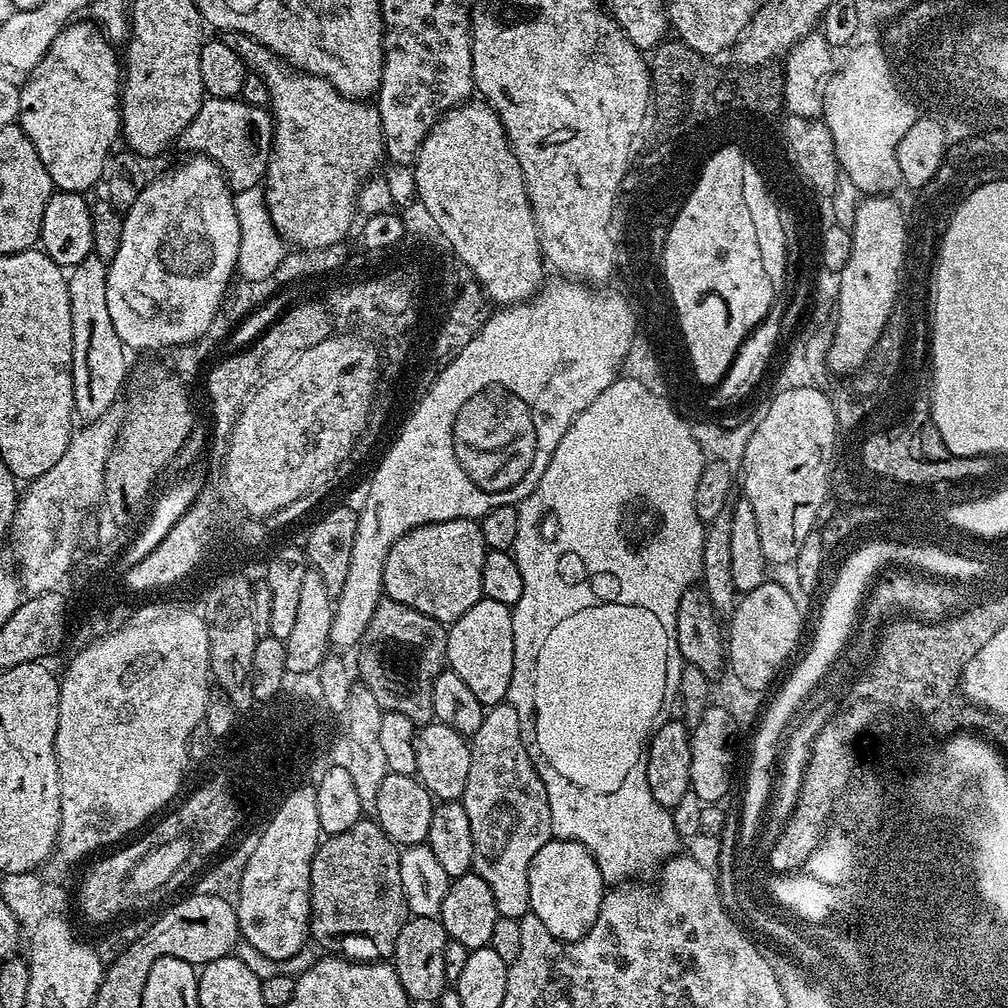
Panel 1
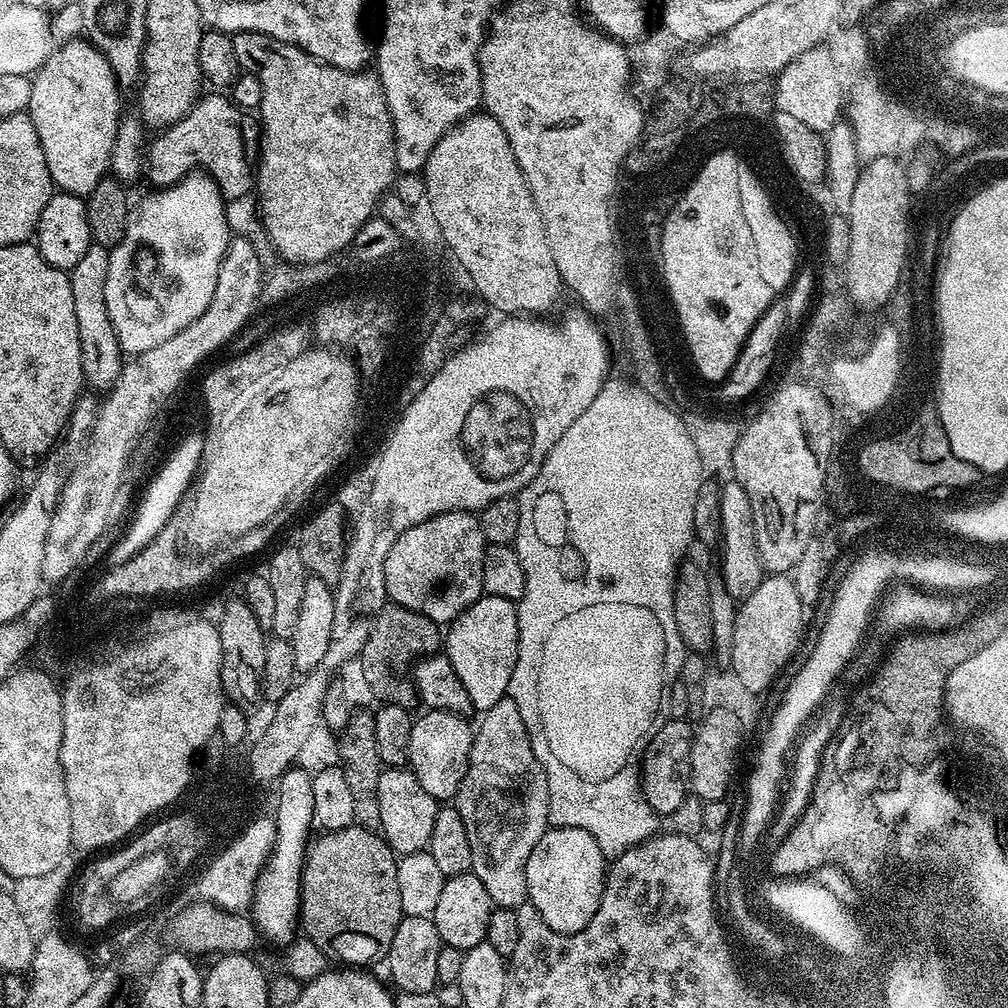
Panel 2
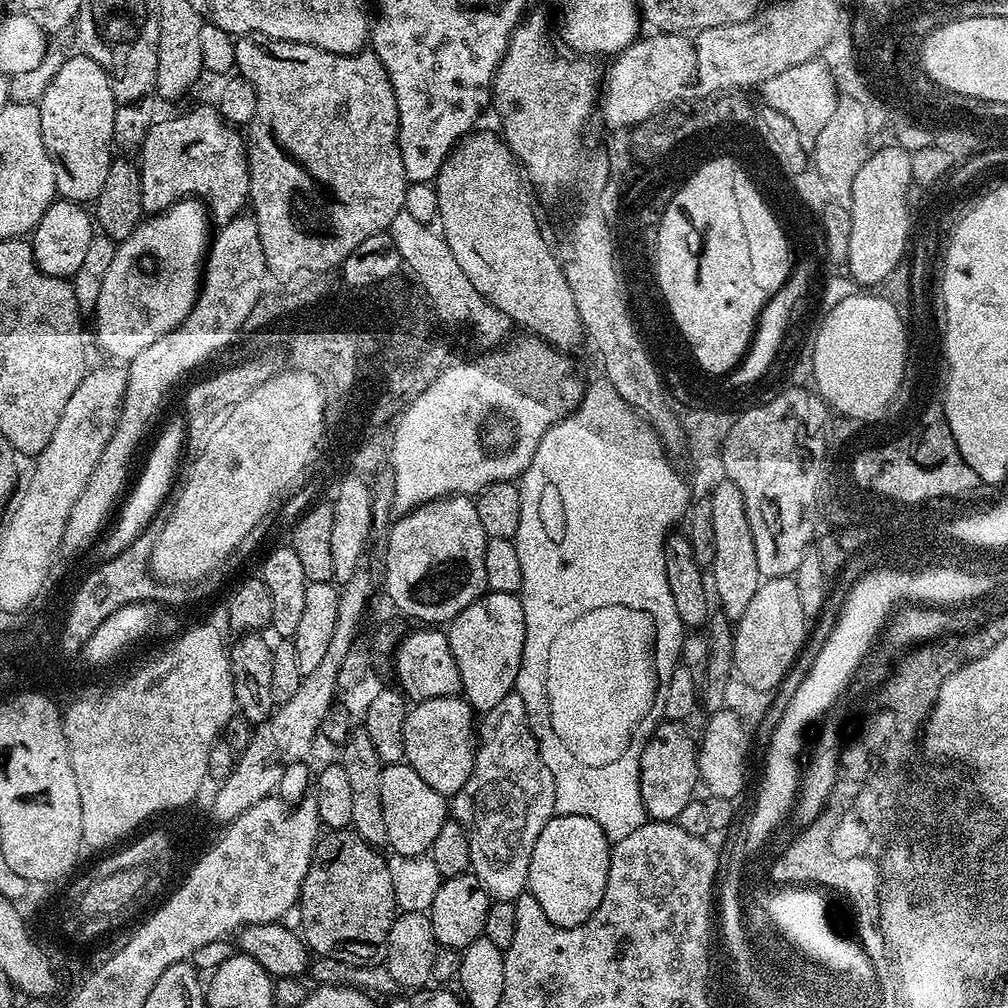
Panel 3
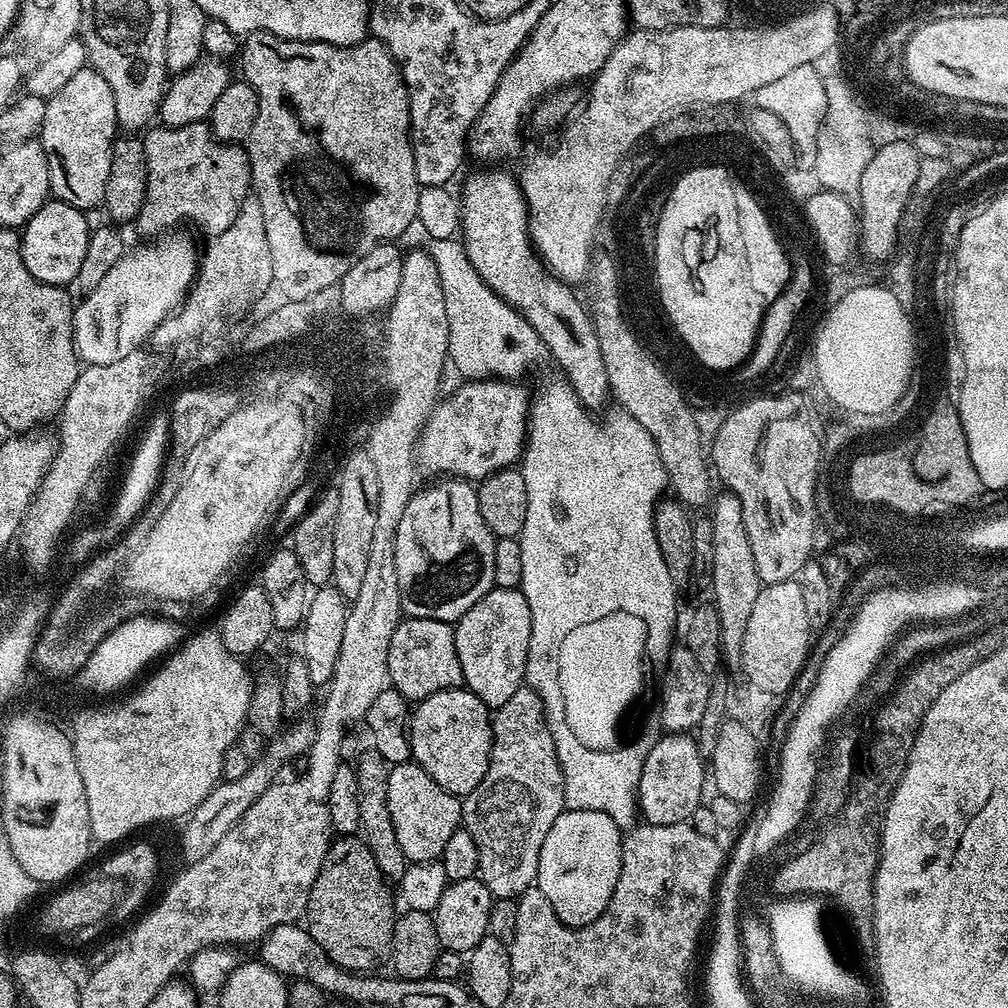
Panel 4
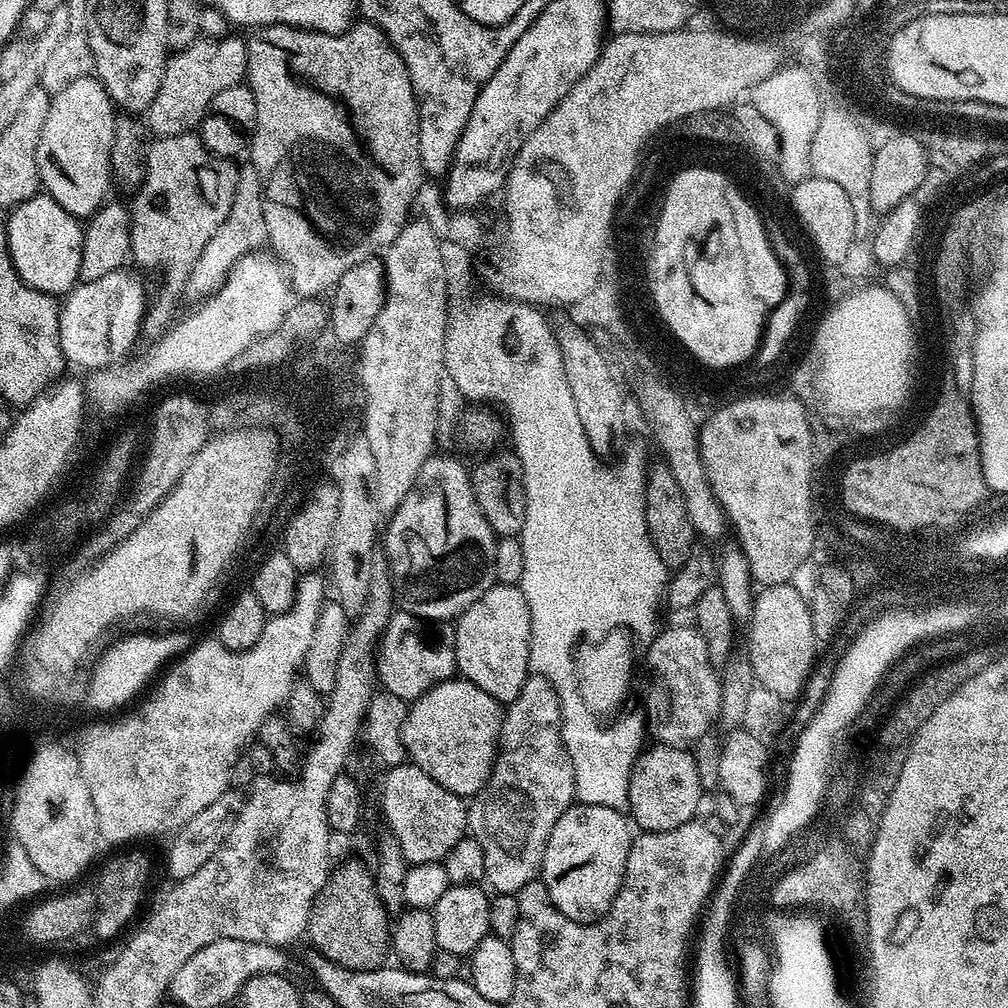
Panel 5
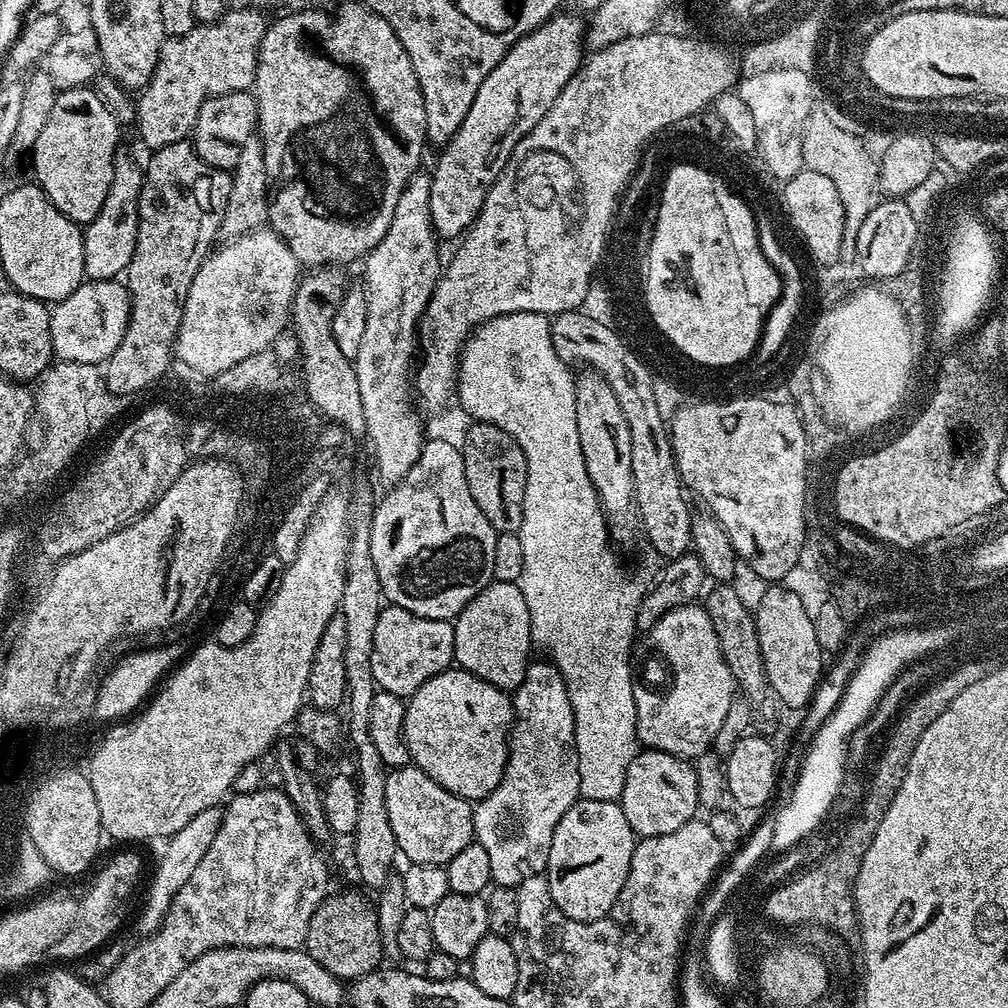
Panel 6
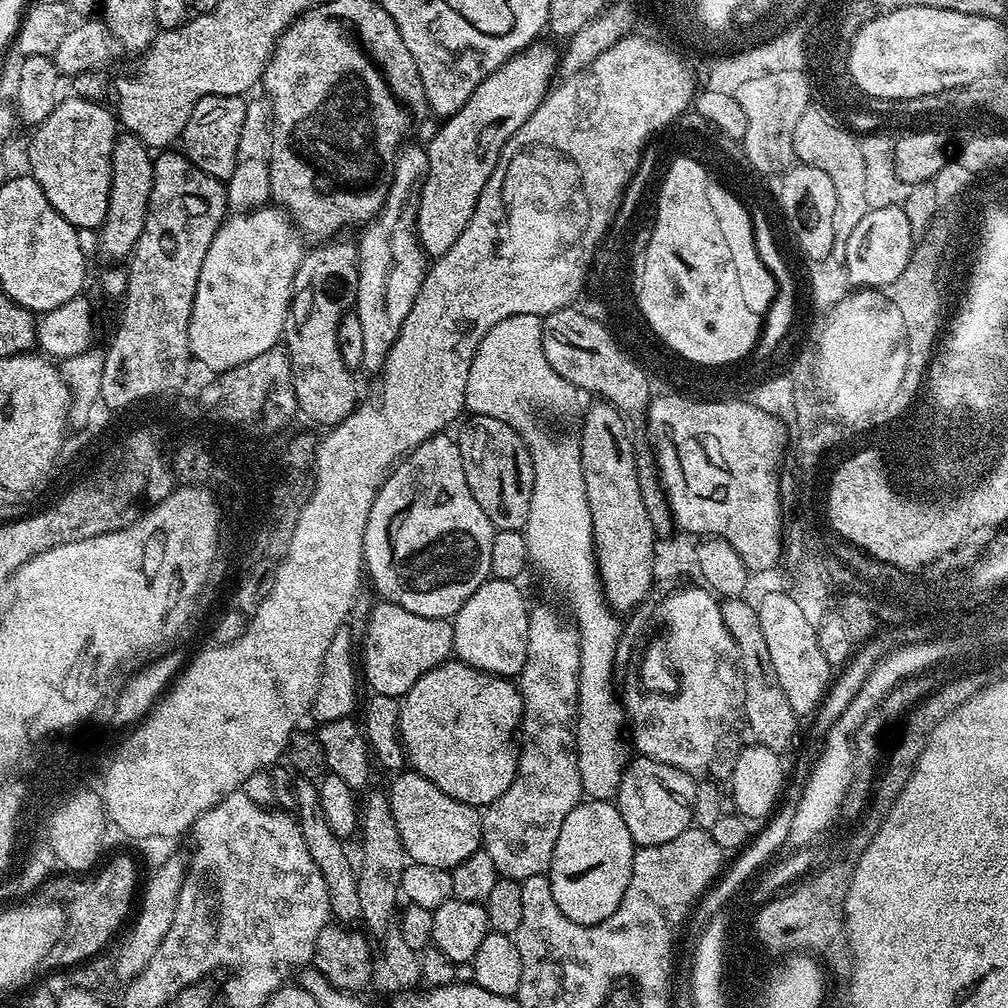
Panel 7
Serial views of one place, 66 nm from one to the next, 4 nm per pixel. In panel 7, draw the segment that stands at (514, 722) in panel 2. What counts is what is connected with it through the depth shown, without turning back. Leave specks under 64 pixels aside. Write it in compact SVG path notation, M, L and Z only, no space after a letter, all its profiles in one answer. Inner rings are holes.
M540 604L531 609L528 613L528 641L526 642L526 666L522 666L518 677L518 687L520 696L524 699L524 715L520 717L519 736L518 736L518 759L516 762L516 777L514 782L510 782L510 786L506 790L506 794L502 794L502 798L498 798L494 803L487 805L482 812L482 823L484 826L484 838L482 841L483 851L490 854L490 858L494 858L494 866L500 872L501 877L506 880L525 880L531 876L543 876L548 871L548 867L552 864L552 855L554 854L554 846L558 842L558 830L562 830L562 822L566 822L566 814L570 814L570 810L574 810L574 806L581 803L584 787L580 781L580 771L578 770L579 754L576 753L576 733L574 731L574 721L578 715L578 682L580 681L580 635L576 633L576 625L571 619L559 616L552 608Z

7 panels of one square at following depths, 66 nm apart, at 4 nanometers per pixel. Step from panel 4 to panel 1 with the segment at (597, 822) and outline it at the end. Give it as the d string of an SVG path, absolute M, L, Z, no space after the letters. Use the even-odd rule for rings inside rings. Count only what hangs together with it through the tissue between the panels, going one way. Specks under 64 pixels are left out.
M555 838L548 840L546 846L542 846L538 854L534 854L534 862L530 862L531 915L541 920L542 926L546 926L546 930L550 930L550 934L554 934L554 938L559 940L581 940L588 933L590 926L594 926L598 918L598 910L602 906L605 891L606 881L600 872L598 862L594 862L586 846L573 840Z

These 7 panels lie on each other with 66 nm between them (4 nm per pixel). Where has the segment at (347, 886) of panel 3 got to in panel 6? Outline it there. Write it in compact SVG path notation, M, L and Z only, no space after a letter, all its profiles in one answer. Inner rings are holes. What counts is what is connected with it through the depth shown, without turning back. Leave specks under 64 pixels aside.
M340 892L337 896L325 896L314 912L314 918L310 920L306 951L310 958L314 958L314 962L326 966L330 974L343 982L351 982L359 976L377 971L385 959L376 909L373 901L368 901L363 896L365 893L360 892Z

